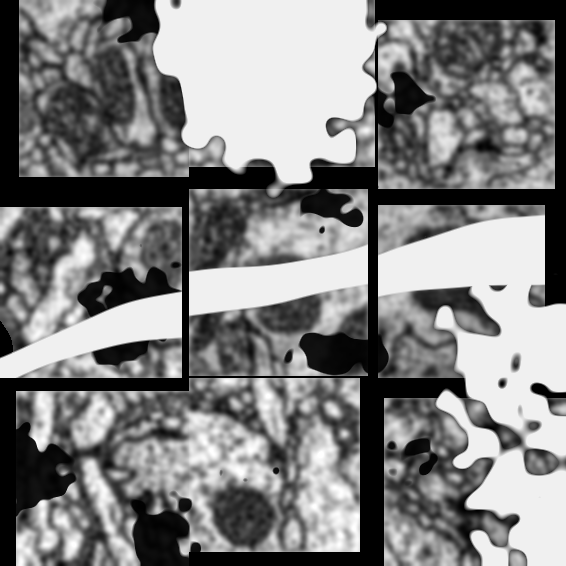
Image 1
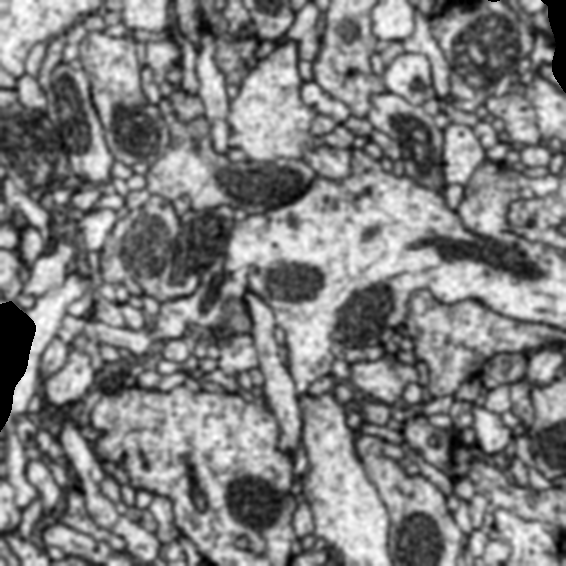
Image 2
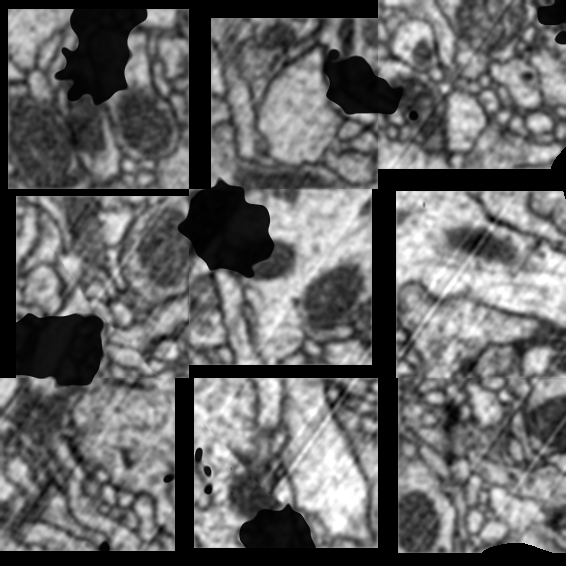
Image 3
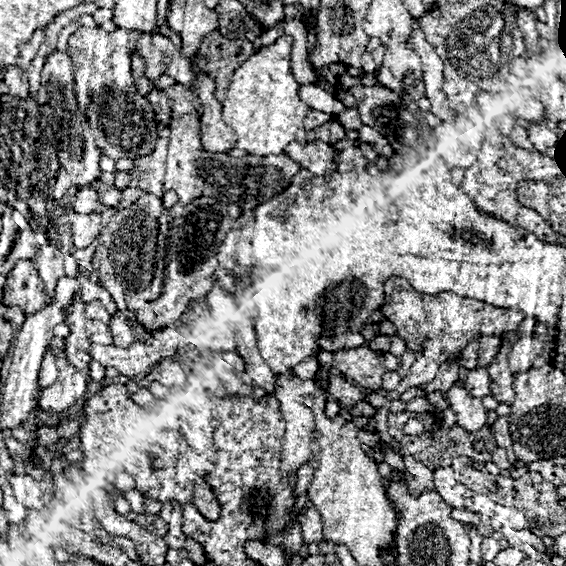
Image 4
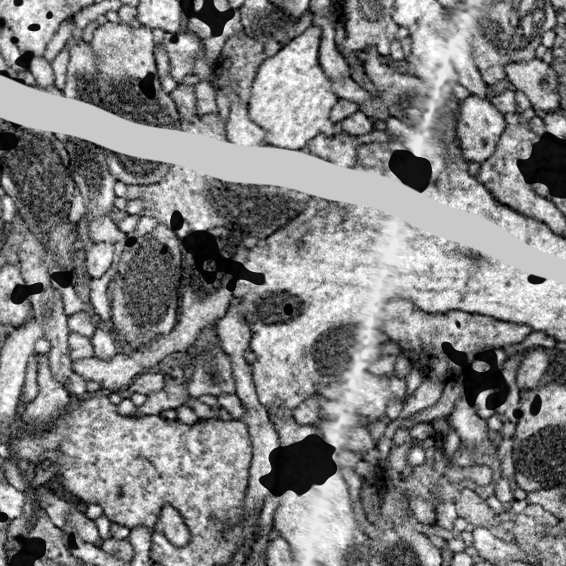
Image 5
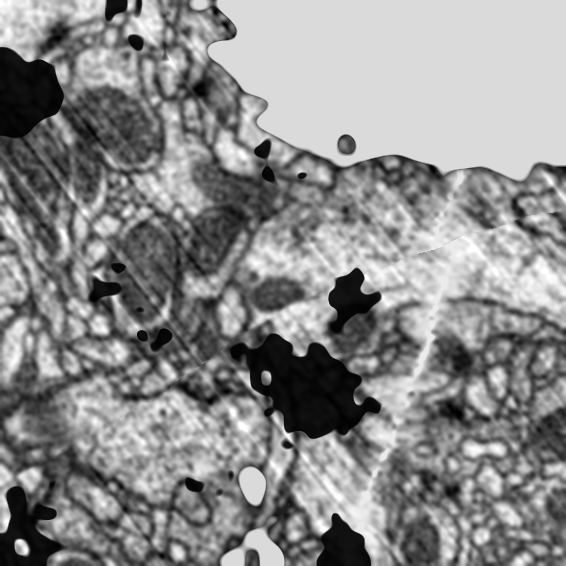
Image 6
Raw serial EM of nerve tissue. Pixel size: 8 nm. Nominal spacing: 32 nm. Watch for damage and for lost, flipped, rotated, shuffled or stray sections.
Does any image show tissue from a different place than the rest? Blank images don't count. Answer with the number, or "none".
none

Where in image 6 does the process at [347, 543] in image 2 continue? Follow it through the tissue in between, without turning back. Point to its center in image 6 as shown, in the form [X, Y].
[323, 484]

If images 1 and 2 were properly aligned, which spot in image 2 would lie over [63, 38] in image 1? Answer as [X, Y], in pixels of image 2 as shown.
[18, 62]

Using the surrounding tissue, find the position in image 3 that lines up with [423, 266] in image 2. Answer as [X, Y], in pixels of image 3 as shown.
[417, 259]

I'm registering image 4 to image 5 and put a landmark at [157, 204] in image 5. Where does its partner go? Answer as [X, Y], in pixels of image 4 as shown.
[143, 175]

